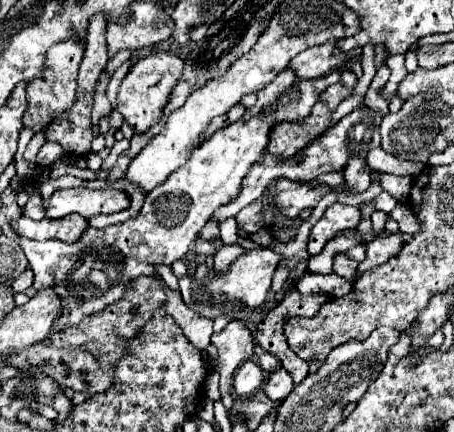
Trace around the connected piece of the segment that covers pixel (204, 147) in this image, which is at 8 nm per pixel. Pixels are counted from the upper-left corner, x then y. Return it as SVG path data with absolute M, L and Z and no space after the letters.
M339 70L319 80L299 80L299 102L277 102L277 106L265 108L249 122L239 120L215 132L211 140L203 142L195 152L191 152L183 168L175 170L163 184L159 184L159 188L147 194L145 204L135 220L125 220L103 230L89 228L75 244L65 244L61 240L37 242L19 238L19 246L29 260L29 268L35 272L35 288L49 288L57 278L61 278L59 296L63 314L55 322L49 336L61 332L67 326L79 324L85 316L103 310L107 304L123 298L125 288L121 282L127 284L135 276L155 274L155 264L173 264L175 260L183 258L191 242L197 240L201 228L211 220L213 212L239 194L241 180L249 168L265 154L271 126L281 120L303 120L309 116L319 94L339 80Z

